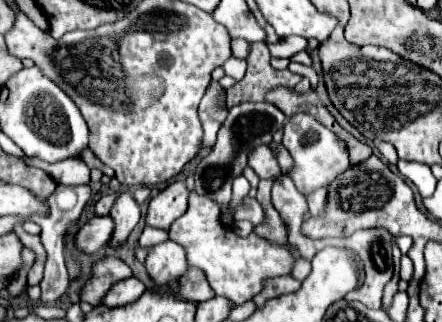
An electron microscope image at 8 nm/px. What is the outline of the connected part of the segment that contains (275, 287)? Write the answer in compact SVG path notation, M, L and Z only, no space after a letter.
M280 275L280 277L272 277L264 281L264 289L260 291L260 295L254 295L254 303L256 305L264 305L264 301L268 297L278 297L282 293L290 293L296 287L300 287L300 281L294 279L292 275Z

